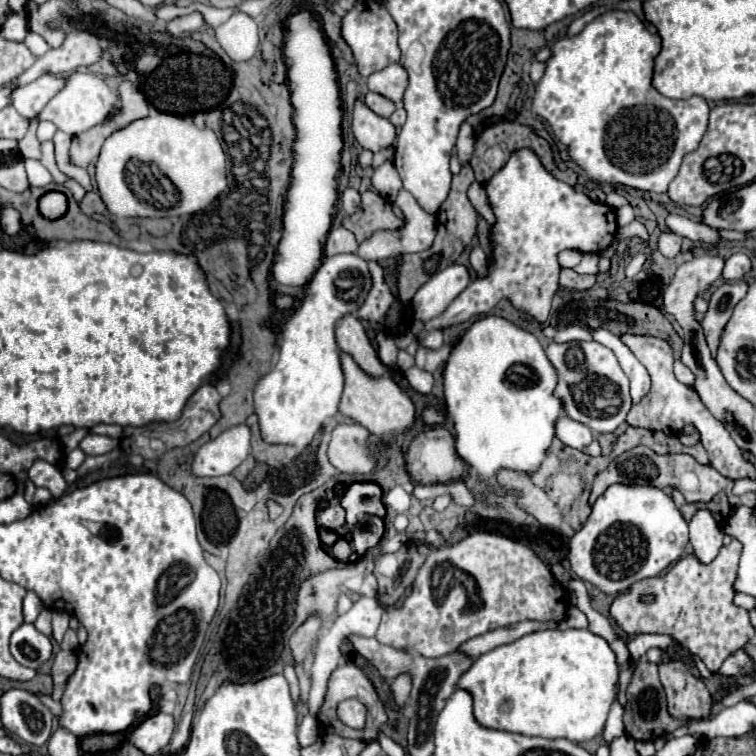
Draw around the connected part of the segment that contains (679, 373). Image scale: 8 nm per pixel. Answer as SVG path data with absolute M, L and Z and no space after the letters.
M680 360L674 362L674 374L676 374L676 378L678 378L682 384L686 384L686 386L690 386L690 384L694 382L692 372L690 372L690 370L680 362Z

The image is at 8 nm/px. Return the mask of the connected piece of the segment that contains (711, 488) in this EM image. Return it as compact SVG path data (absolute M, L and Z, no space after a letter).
M636 446L628 452L624 452L620 458L614 458L610 462L610 466L596 476L590 502L594 504L596 498L602 496L606 492L606 488L610 488L612 484L650 484L650 486L656 486L656 488L662 488L662 490L664 488L674 488L674 490L682 492L686 502L710 502L718 492L726 492L728 502L730 502L732 508L738 508L738 506L754 508L754 494L748 492L748 494L742 494L742 496L734 496L732 494L732 480L718 474L712 466L700 466L688 454L658 456L646 446Z

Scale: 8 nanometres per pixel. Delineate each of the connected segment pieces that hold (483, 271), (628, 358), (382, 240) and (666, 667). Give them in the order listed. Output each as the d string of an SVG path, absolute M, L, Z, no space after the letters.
M472 248L472 254L470 254L470 264L472 268L484 278L488 274L488 268L490 268L490 262L488 262L488 256L482 252L482 248Z
M596 330L594 338L598 342L602 342L604 346L612 348L612 352L618 356L618 362L620 362L624 374L630 378L632 400L638 402L650 390L650 376L648 376L646 368L638 362L638 358L632 354L632 350L618 336L610 334L608 330Z
M406 190L398 192L396 206L402 208L406 216L406 226L402 230L376 232L370 240L360 244L358 248L360 258L380 262L384 258L392 258L398 254L422 252L430 246L430 240L436 234L436 218L422 210L416 198Z
M668 660L658 664L660 682L668 696L668 710L672 716L704 720L712 710L712 696L706 684L690 672L682 660Z

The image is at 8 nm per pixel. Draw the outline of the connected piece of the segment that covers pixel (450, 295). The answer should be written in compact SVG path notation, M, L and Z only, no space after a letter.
M452 264L446 270L434 274L412 298L414 316L420 322L428 322L440 316L446 306L470 284L470 272L462 264Z

